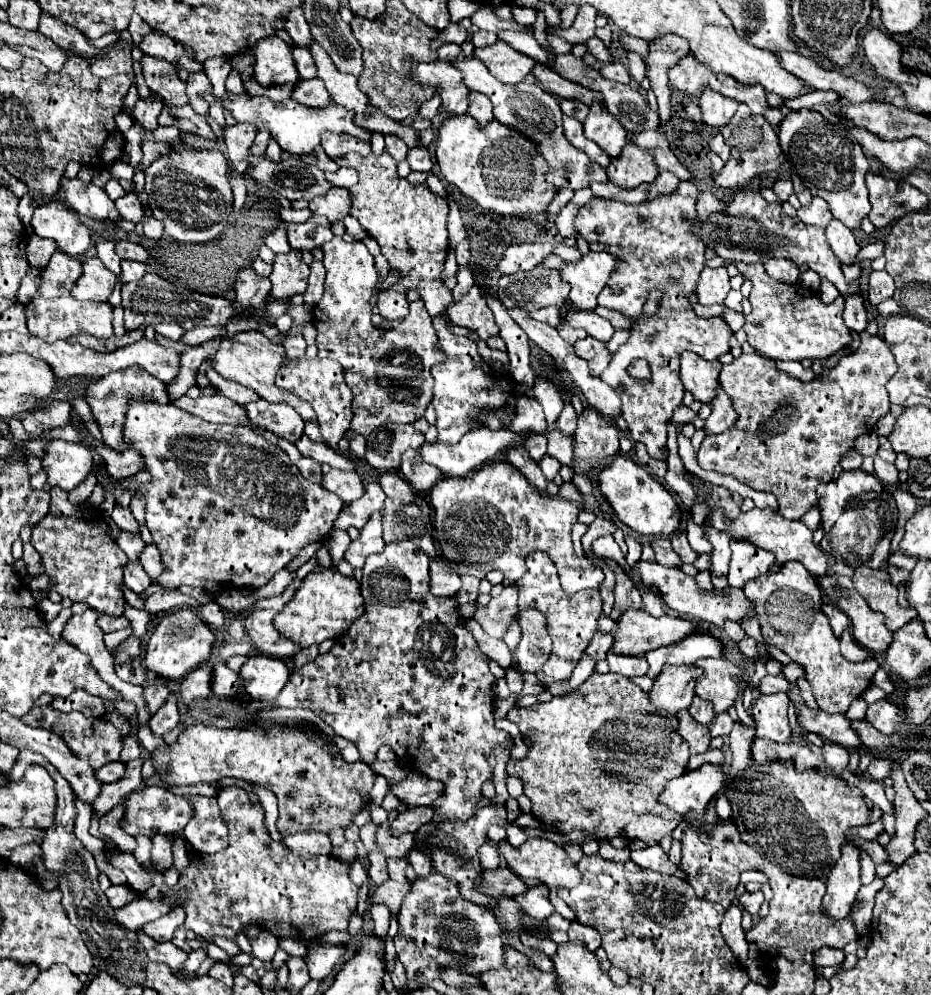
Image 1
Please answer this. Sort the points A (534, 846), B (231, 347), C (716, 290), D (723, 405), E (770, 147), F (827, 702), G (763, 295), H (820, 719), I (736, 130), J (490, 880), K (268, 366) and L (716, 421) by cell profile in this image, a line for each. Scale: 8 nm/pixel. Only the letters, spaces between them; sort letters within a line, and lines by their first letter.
A
B K
C
D L
E I
F
G
H
J

